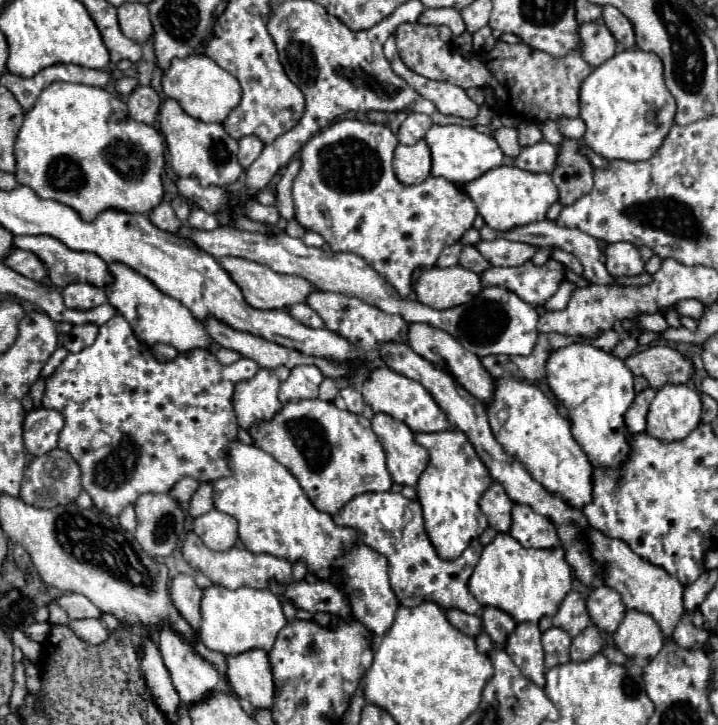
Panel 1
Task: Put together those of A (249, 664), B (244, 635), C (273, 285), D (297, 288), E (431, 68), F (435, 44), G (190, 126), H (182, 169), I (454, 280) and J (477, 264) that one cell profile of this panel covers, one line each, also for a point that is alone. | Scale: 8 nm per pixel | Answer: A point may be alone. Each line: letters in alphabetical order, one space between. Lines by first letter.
A
B
C D
E F
G H
I
J

